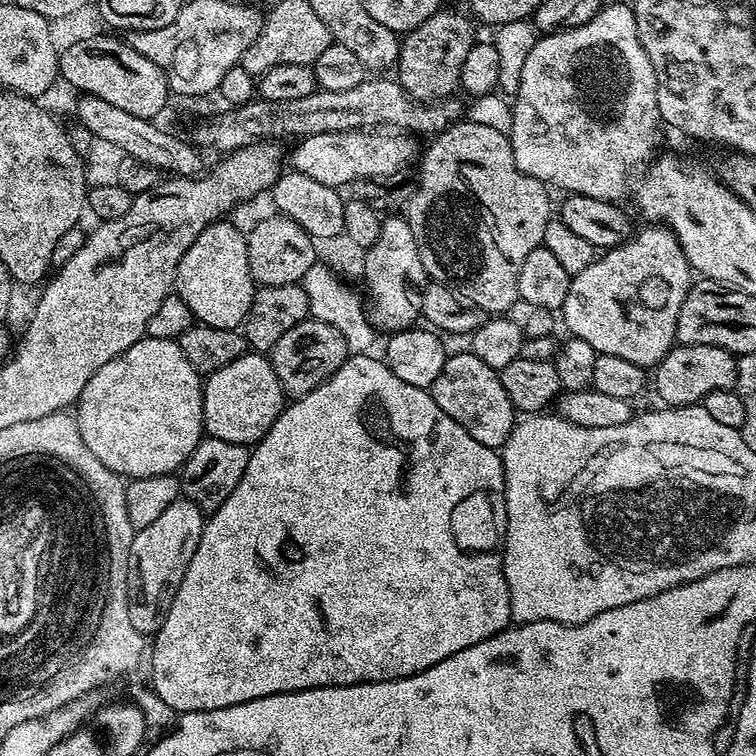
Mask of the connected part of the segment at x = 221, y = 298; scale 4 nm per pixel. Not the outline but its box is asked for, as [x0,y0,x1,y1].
[175,222,254,329]

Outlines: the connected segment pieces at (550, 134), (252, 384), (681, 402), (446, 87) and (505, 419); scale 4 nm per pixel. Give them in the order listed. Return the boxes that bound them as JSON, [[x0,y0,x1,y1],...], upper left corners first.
[[510,3,662,202],[203,354,286,446],[654,343,737,408],[398,11,478,102],[430,351,518,449]]

